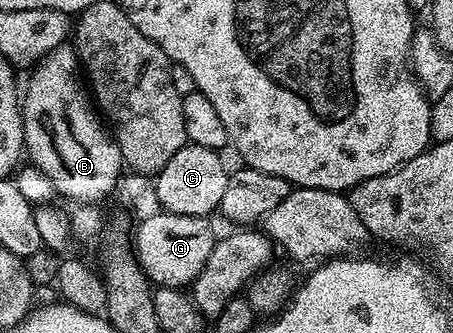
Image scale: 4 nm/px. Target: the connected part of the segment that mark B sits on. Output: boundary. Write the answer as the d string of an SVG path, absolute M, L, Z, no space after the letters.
M70 45L56 47L37 61L33 68L35 71L30 75L30 84L24 87L24 94L20 99L24 125L24 151L28 159L30 155L29 162L40 168L48 177L48 181L52 181L54 190L59 196L67 195L70 199L82 199L78 201L98 201L94 199L115 194L118 181L124 174L124 164L120 149L114 142L111 132L104 126L83 80L80 75L78 80L78 75L74 72L76 69L79 70L79 67L78 53Z

